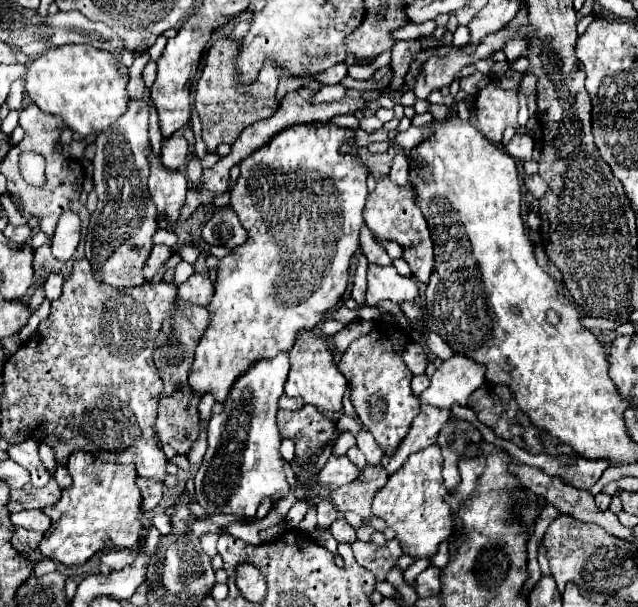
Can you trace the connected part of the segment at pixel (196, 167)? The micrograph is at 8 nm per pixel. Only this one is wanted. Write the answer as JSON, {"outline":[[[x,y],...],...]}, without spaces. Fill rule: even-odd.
{"outline":[[[192,156],[192,158],[188,160],[188,166],[186,166],[186,174],[188,174],[188,180],[190,180],[194,186],[198,186],[198,182],[201,182],[202,165],[196,156]]]}

